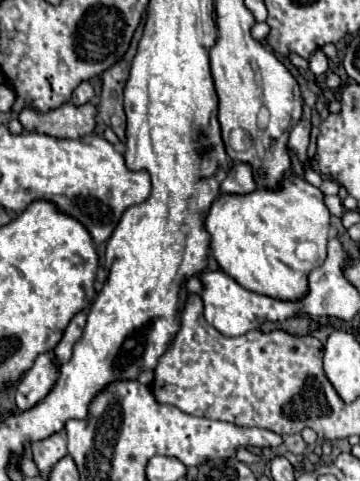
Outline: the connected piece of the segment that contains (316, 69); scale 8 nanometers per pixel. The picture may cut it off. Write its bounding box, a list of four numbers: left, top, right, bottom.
[309,50,329,74]

